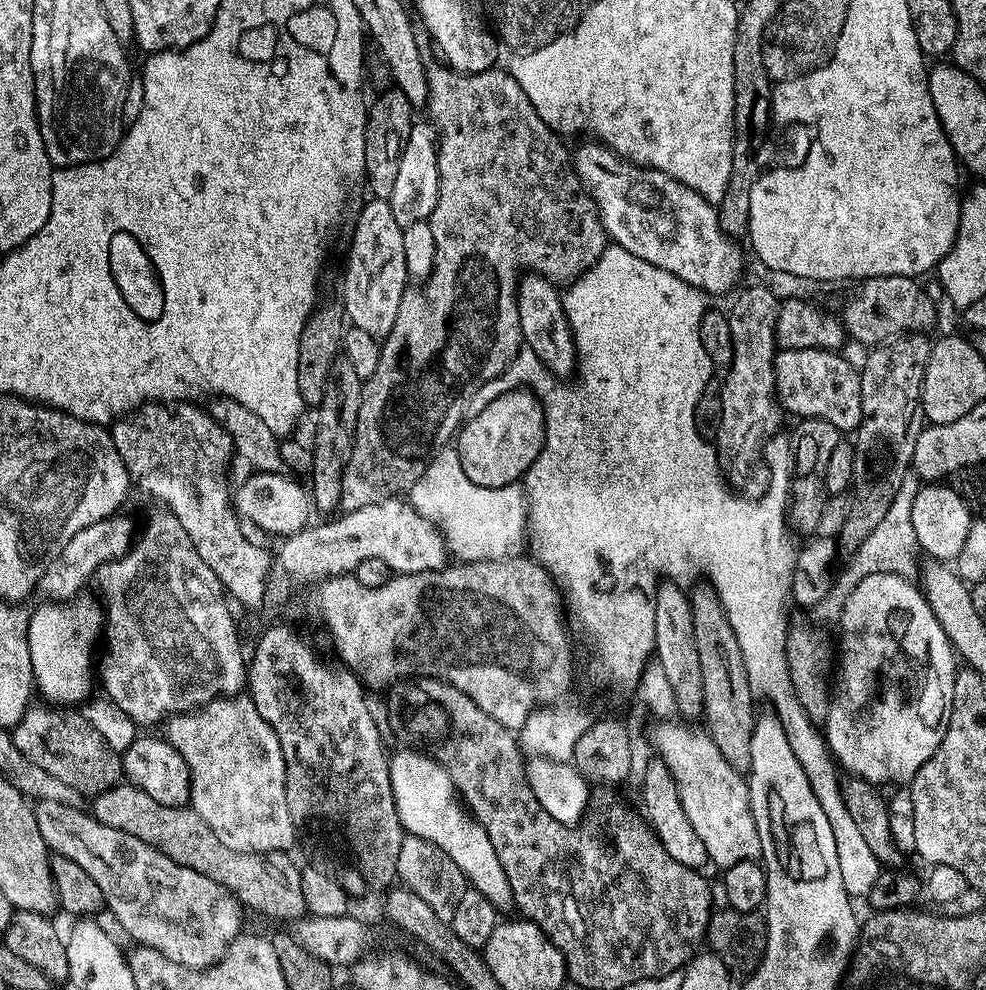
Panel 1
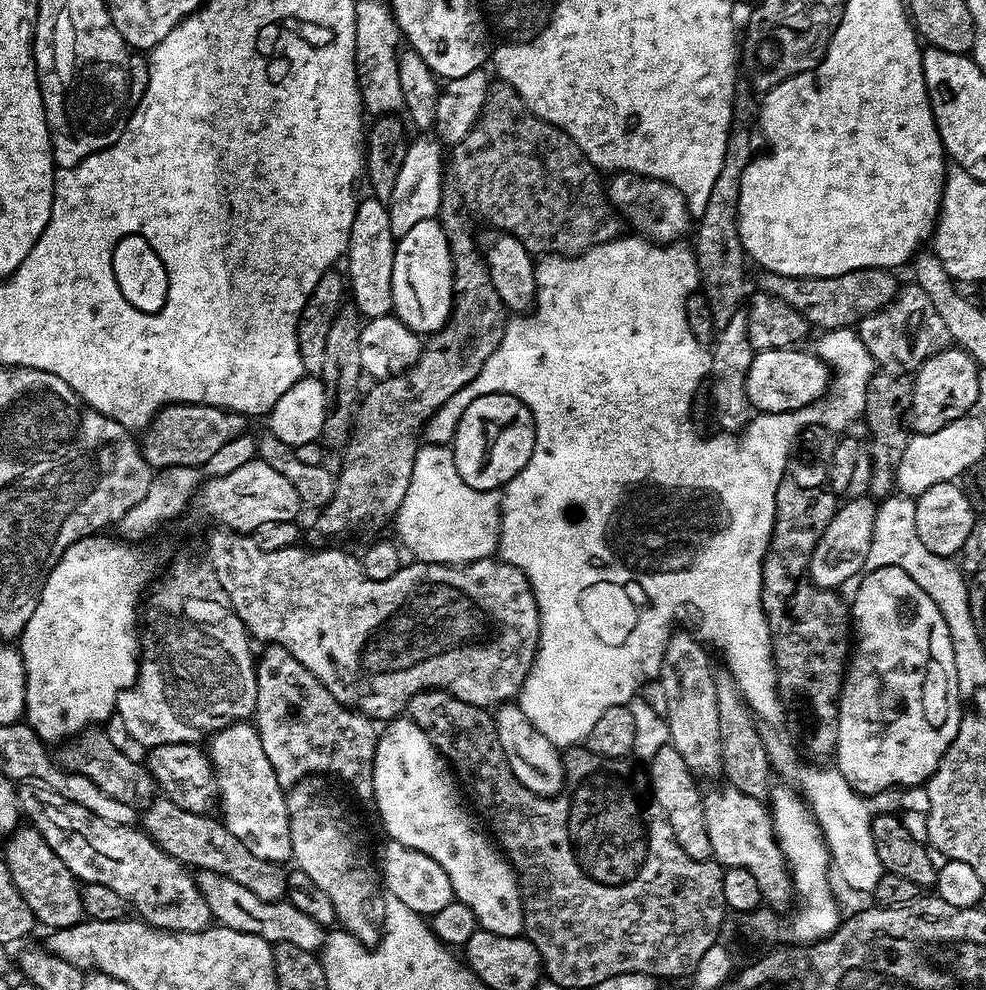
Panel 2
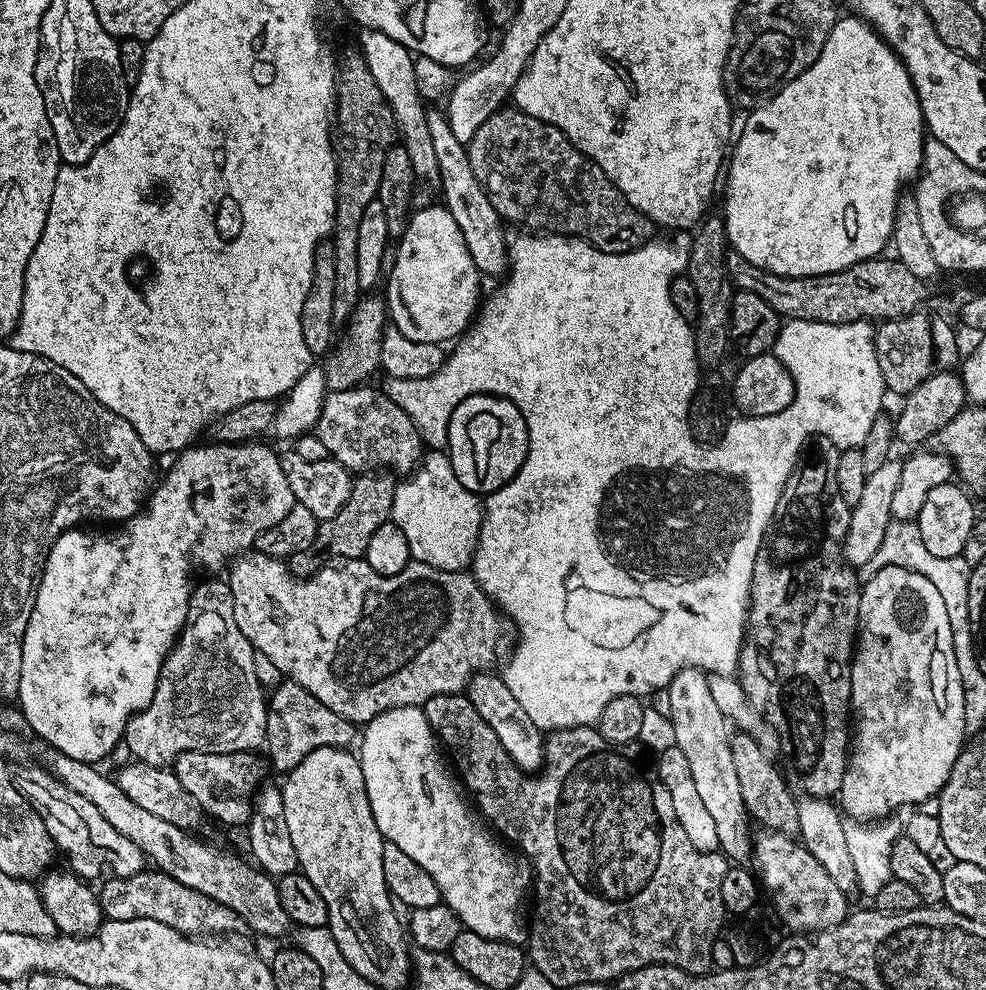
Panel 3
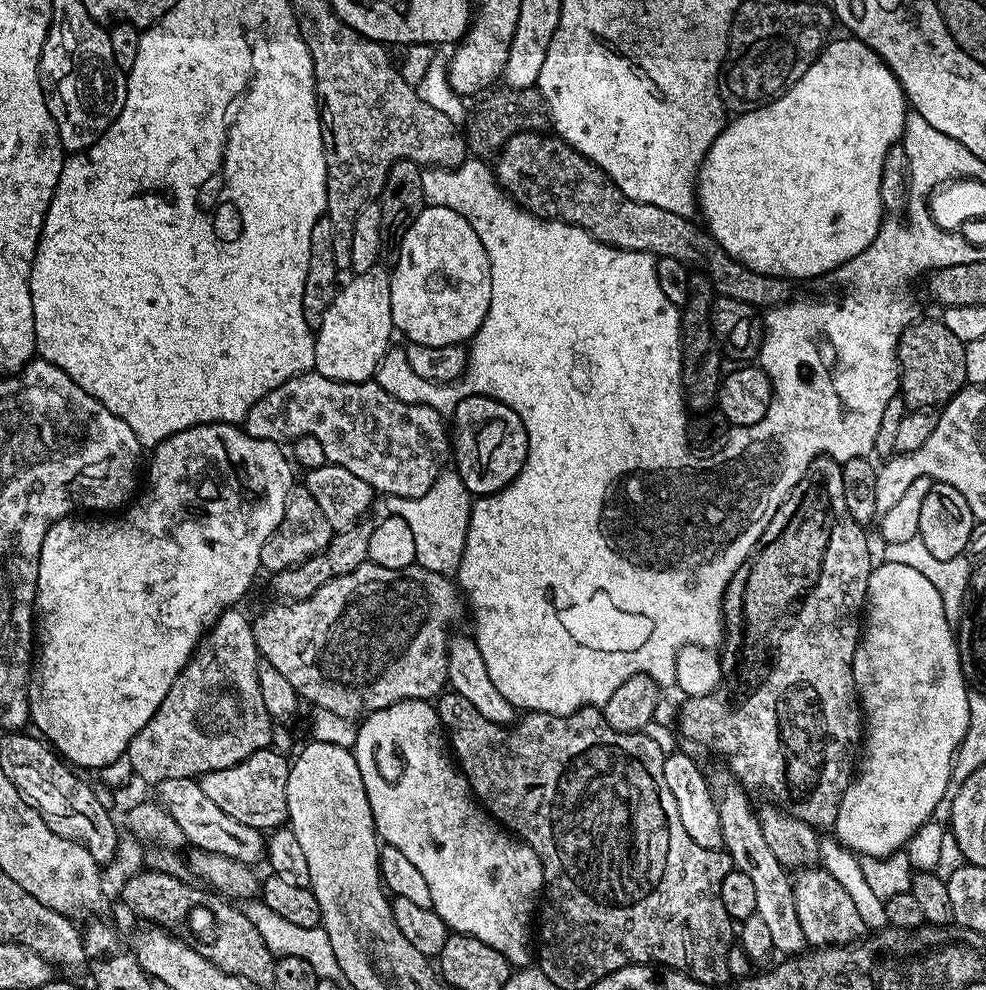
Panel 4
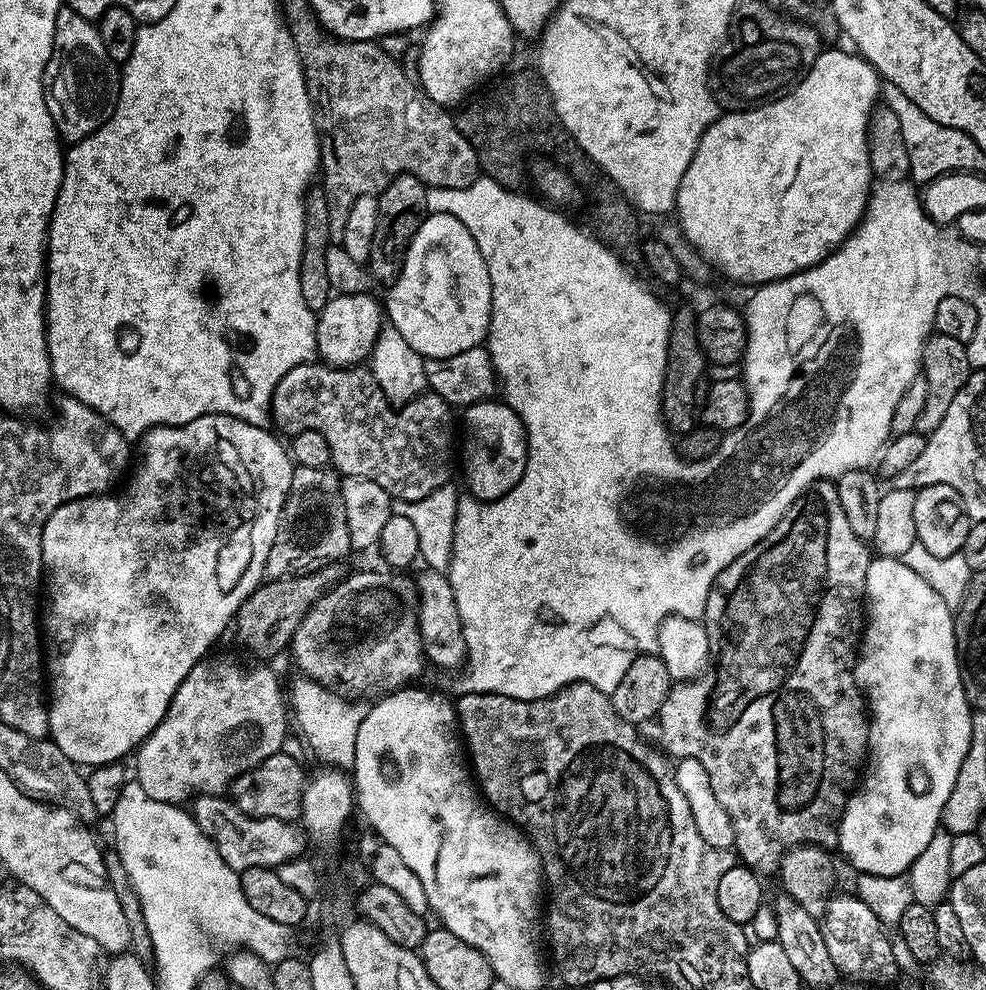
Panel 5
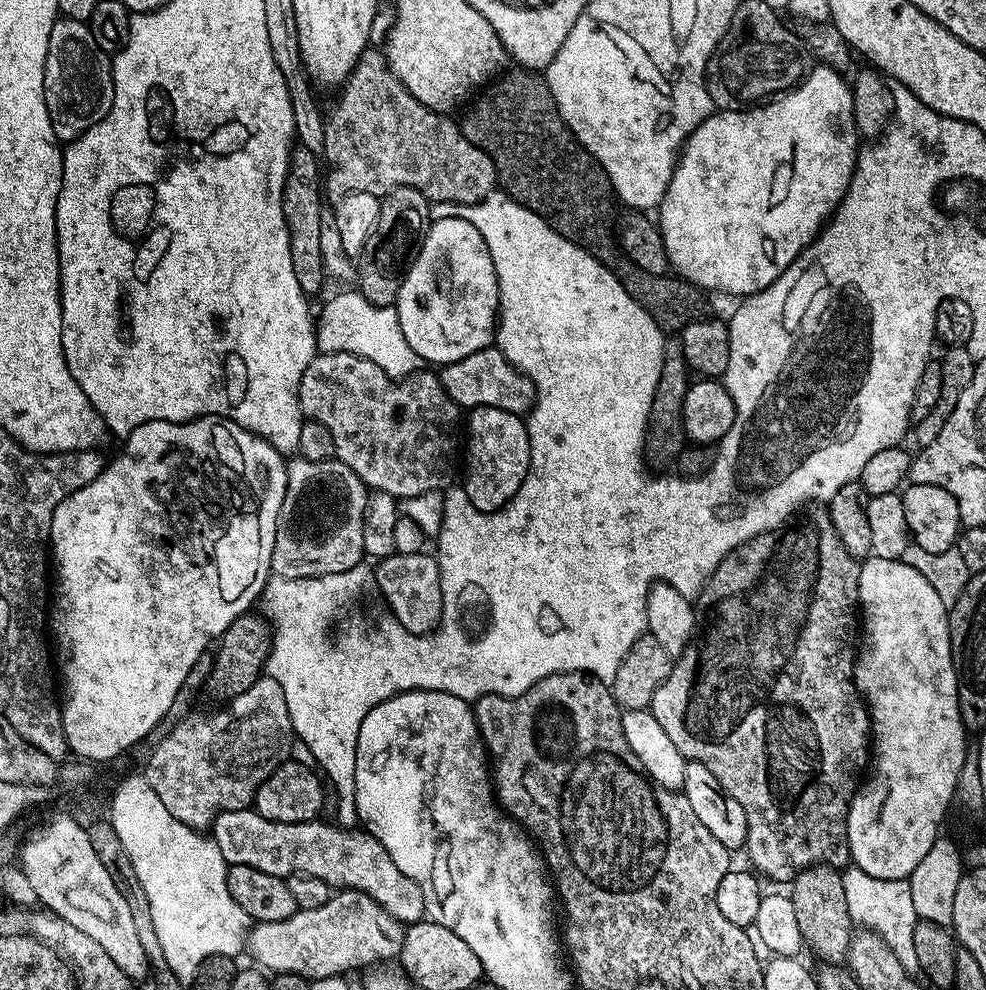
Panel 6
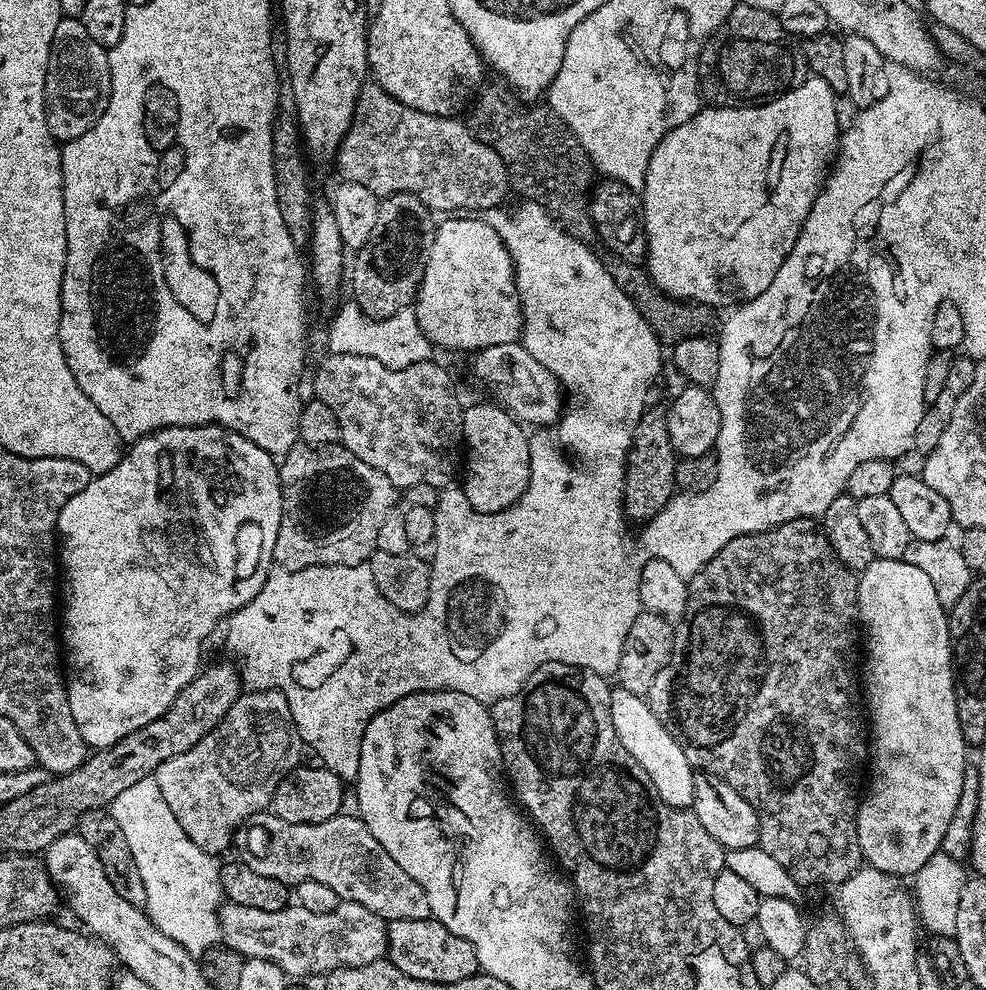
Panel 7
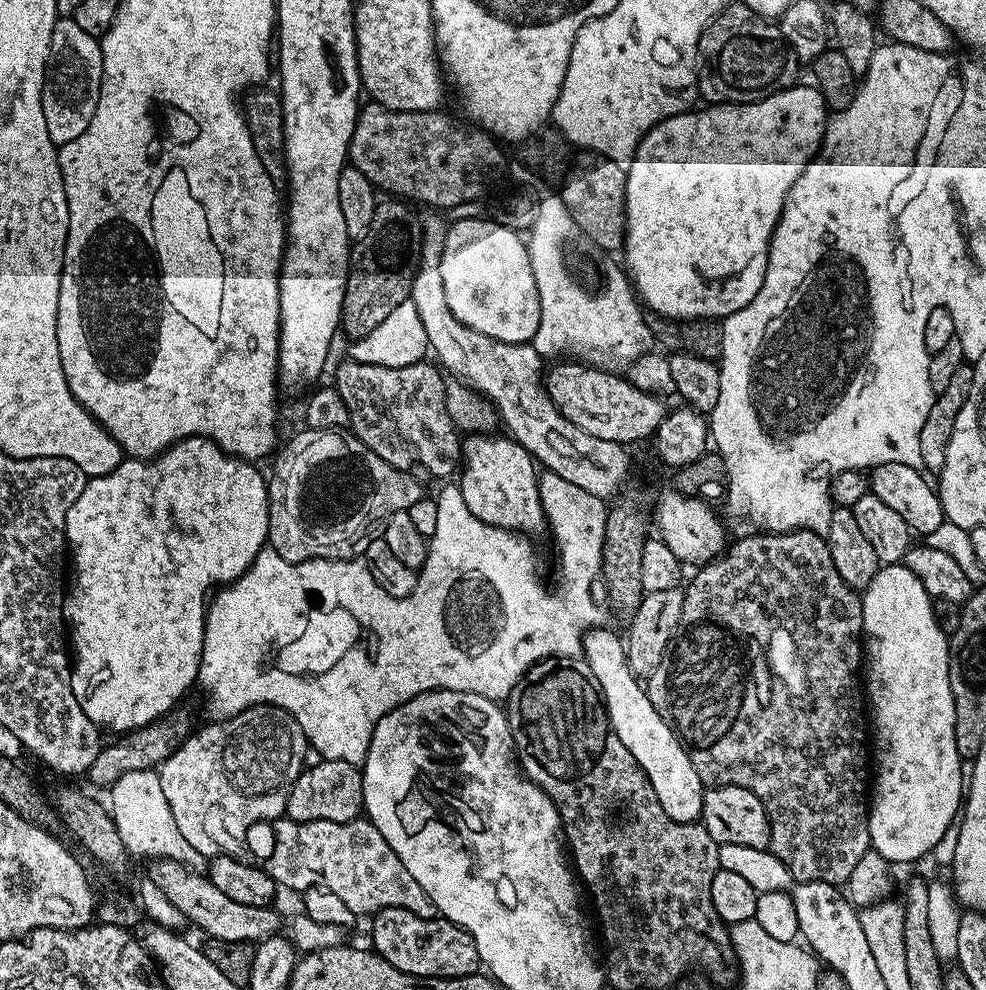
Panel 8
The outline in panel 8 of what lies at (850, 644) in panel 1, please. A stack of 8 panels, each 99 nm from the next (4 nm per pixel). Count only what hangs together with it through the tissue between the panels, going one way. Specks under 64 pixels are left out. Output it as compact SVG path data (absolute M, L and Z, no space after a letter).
M903 562L880 567L870 586L863 589L862 603L866 700L870 705L870 744L874 749L874 791L868 809L868 833L871 851L882 854L889 865L897 866L932 853L942 834L957 823L966 795L966 778L960 769L961 759L954 742L954 694L950 690L948 673L949 637L938 619L937 609L932 609L932 597Z

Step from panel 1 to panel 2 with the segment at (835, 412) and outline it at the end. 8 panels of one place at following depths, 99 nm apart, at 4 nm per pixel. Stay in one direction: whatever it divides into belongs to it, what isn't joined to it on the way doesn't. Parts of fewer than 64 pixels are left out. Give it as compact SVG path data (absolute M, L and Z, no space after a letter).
M799 347L775 348L774 350L762 350L752 357L750 370L746 374L746 394L749 405L760 414L782 414L783 412L797 412L806 406L816 403L823 398L830 388L830 369L819 356L811 351L800 352Z

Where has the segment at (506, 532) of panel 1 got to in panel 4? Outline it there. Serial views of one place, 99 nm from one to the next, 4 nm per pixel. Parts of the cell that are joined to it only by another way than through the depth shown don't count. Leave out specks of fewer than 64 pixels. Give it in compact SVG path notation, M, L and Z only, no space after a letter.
M445 470L418 498L387 497L387 511L393 516L402 518L410 525L414 534L414 554L416 564L426 570L434 570L434 574L455 577L462 562L462 550L466 546L466 530L470 526L473 495L462 482L459 472Z

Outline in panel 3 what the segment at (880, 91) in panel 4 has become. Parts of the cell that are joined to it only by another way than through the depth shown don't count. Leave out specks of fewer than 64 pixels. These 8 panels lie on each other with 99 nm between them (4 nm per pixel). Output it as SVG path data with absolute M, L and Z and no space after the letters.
M851 15L845 20L844 17L837 19L830 32L830 38L826 38L826 46L822 46L822 54L818 54L818 58L808 69L798 74L798 78L794 78L786 86L779 88L772 95L772 99L764 101L760 107L753 108L747 113L748 121L745 122L741 132L739 129L738 139L735 141L736 149L734 144L726 164L728 185L724 188L722 219L731 251L742 254L746 262L754 262L754 266L762 266L762 270L770 270L774 274L817 276L846 270L863 260L877 259L883 253L880 251L886 246L888 248L892 240L896 203L904 188L902 186L907 180L915 181L923 166L926 125L910 74L896 51L880 37L879 32L859 15Z

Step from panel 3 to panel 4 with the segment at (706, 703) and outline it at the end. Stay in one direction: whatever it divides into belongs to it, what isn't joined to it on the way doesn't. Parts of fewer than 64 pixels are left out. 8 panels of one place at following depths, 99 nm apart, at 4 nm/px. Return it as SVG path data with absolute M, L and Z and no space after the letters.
M721 770L716 777L712 776L710 785L716 800L718 822L722 822L724 848L732 859L733 869L747 874L750 882L754 882L758 901L755 915L762 918L762 923L766 925L773 949L777 953L784 952L780 954L788 958L803 953L809 947L809 942L798 922L798 910L794 910L793 879L790 877L789 869L784 868L782 862L778 862L778 858L774 858L766 837L762 835L760 817L757 809L752 809L752 804L748 801L749 793L727 770Z

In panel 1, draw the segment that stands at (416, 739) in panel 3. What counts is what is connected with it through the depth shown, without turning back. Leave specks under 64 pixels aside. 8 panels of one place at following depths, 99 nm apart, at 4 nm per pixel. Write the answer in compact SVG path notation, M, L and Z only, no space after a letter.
M404 750L388 761L390 770L390 786L394 790L394 806L398 810L398 818L402 822L405 833L423 840L434 842L462 870L465 881L475 891L480 892L501 913L513 911L510 882L502 870L502 862L498 862L498 854L494 854L494 846L486 830L472 818L471 812L464 807L452 779L446 770L431 756L419 750Z

